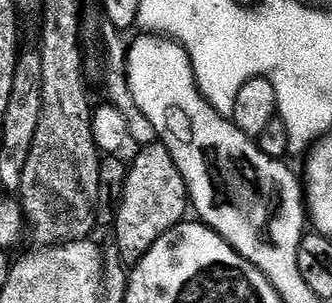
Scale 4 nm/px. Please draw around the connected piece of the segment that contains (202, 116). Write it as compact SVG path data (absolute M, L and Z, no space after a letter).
M141 33L138 36L127 47L125 80L135 105L151 121L167 153L171 153L189 190L192 210L197 210L196 218L228 243L232 239L245 239L245 231L249 235L257 231L257 239L249 239L249 247L238 247L236 252L258 267L261 259L265 259L265 251L269 255L281 255L281 251L273 251L273 239L285 239L281 235L285 231L281 211L289 203L293 207L293 223L289 227L297 231L293 239L301 244L307 231L307 208L304 186L296 170L289 172L289 195L277 191L277 187L285 187L285 179L277 179L273 167L279 166L282 160L267 157L254 140L245 138L233 122L206 102L197 88L197 78L184 48L160 35Z

